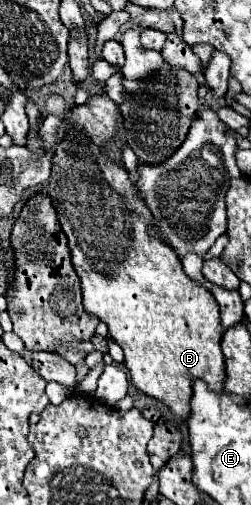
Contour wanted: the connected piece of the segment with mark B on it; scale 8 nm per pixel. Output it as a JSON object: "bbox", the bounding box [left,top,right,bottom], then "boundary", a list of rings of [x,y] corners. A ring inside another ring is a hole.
{"bbox":[46,119,226,419],"boundary":[[[64,119],[64,125],[66,131],[52,153],[52,185],[48,185],[46,193],[54,203],[60,227],[68,239],[72,265],[82,283],[82,305],[86,313],[96,315],[108,325],[108,335],[124,351],[124,365],[130,371],[132,383],[142,393],[168,405],[178,419],[188,419],[192,379],[202,379],[210,389],[222,391],[222,377],[226,377],[220,351],[224,329],[220,325],[218,303],[204,285],[194,283],[184,273],[174,249],[164,245],[164,235],[148,233],[154,217],[140,199],[128,171],[102,153],[102,147],[84,129],[72,127],[70,119]]]}

